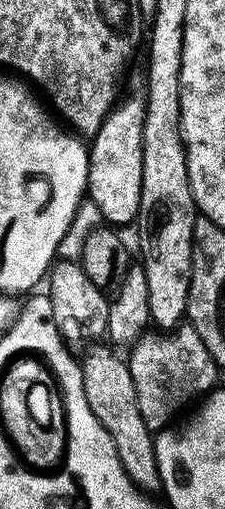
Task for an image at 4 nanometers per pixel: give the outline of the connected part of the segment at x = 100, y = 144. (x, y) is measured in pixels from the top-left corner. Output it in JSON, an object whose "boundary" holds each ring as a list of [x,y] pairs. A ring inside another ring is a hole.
{"boundary":[[[137,97],[122,100],[95,134],[92,143],[88,200],[101,212],[102,222],[110,226],[129,225],[142,216],[143,163],[145,162],[145,106]]]}

